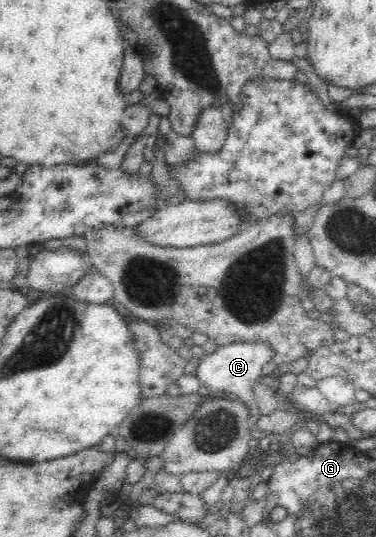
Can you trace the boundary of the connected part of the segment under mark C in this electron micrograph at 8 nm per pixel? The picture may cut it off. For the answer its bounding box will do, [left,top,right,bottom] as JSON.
[195,342,274,407]

